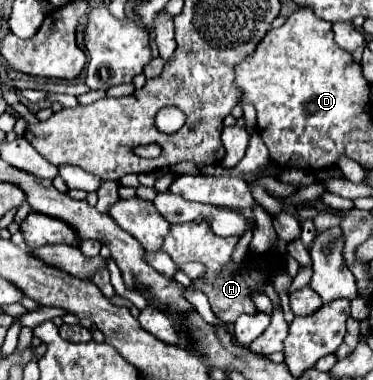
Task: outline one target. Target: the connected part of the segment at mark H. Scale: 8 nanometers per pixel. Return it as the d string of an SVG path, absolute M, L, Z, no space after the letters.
M188 221L188 223L172 225L170 233L164 237L164 245L162 245L162 251L168 253L176 265L182 265L188 261L198 261L206 267L204 275L198 277L192 285L208 297L214 315L224 325L232 325L236 321L236 317L242 313L258 313L258 309L252 301L252 295L264 293L262 285L250 277L250 261L238 269L228 267L238 241L240 241L240 237L218 237L216 233L212 233L210 223L206 223L206 221L200 221L200 223Z

